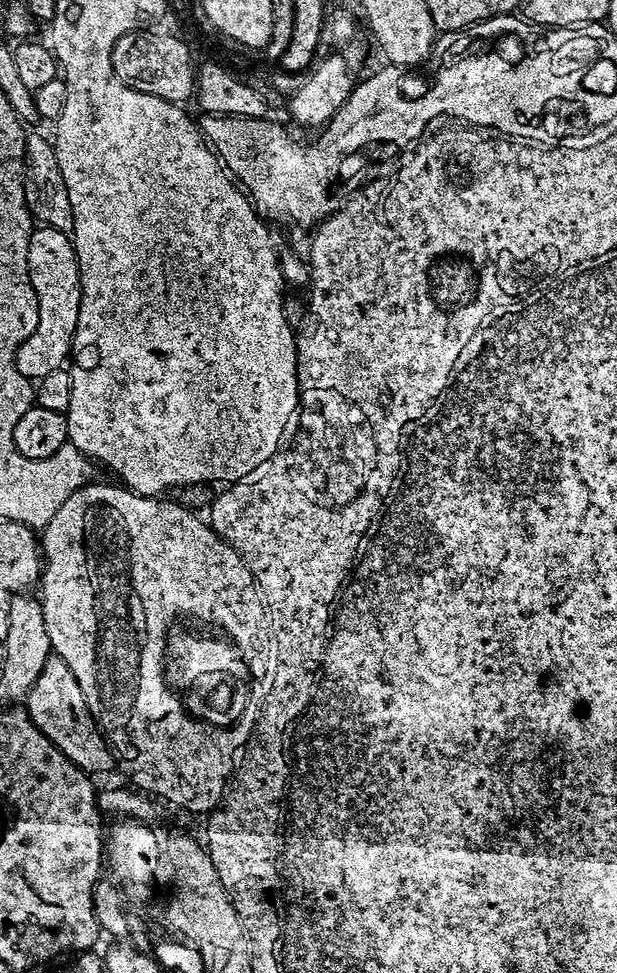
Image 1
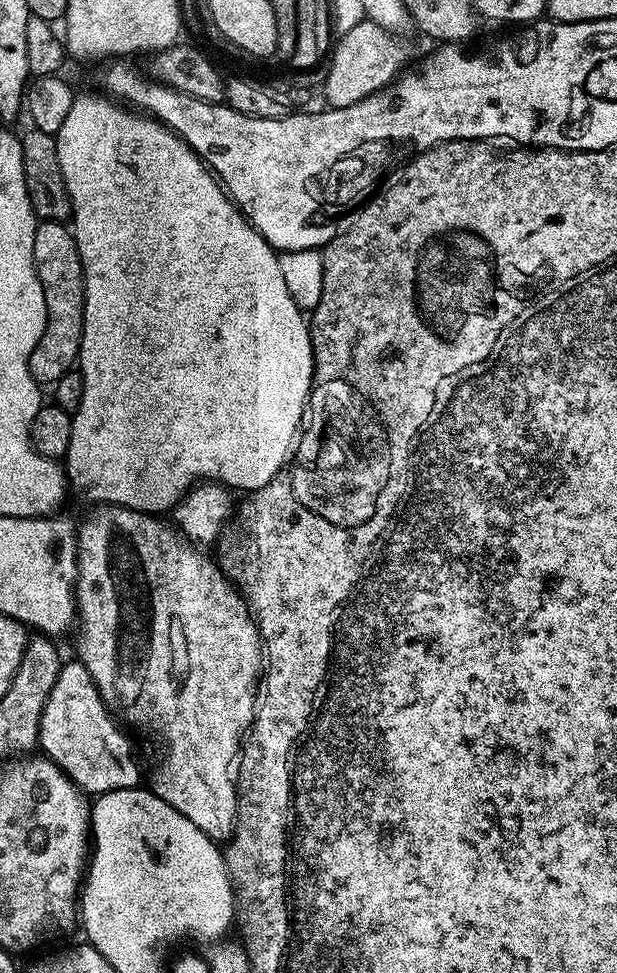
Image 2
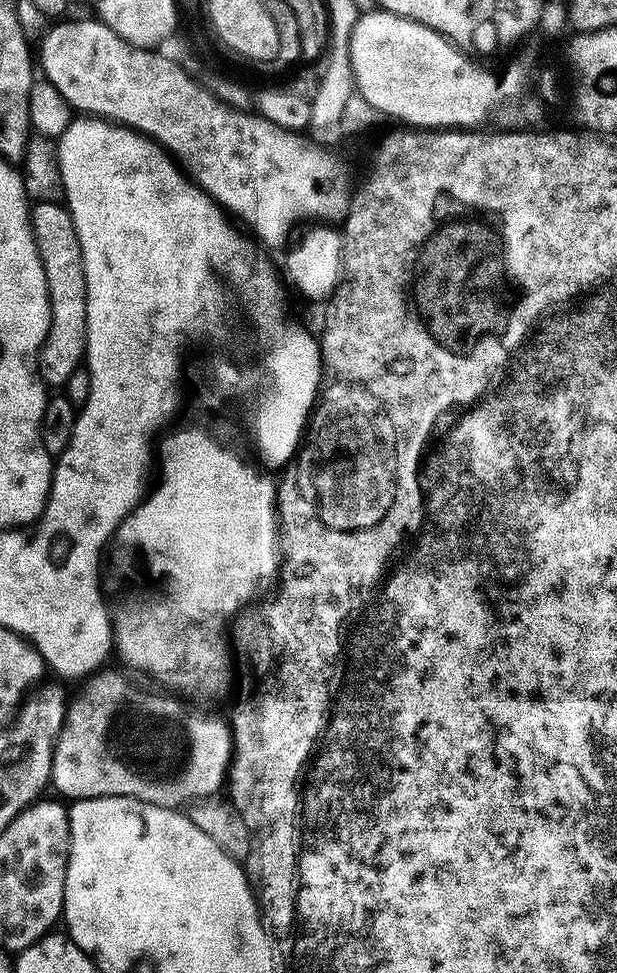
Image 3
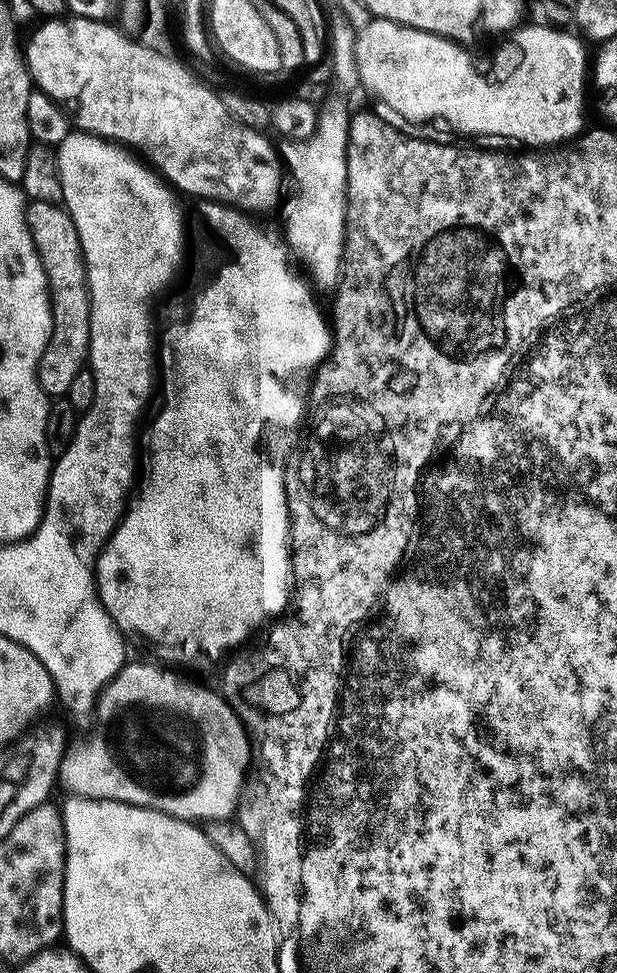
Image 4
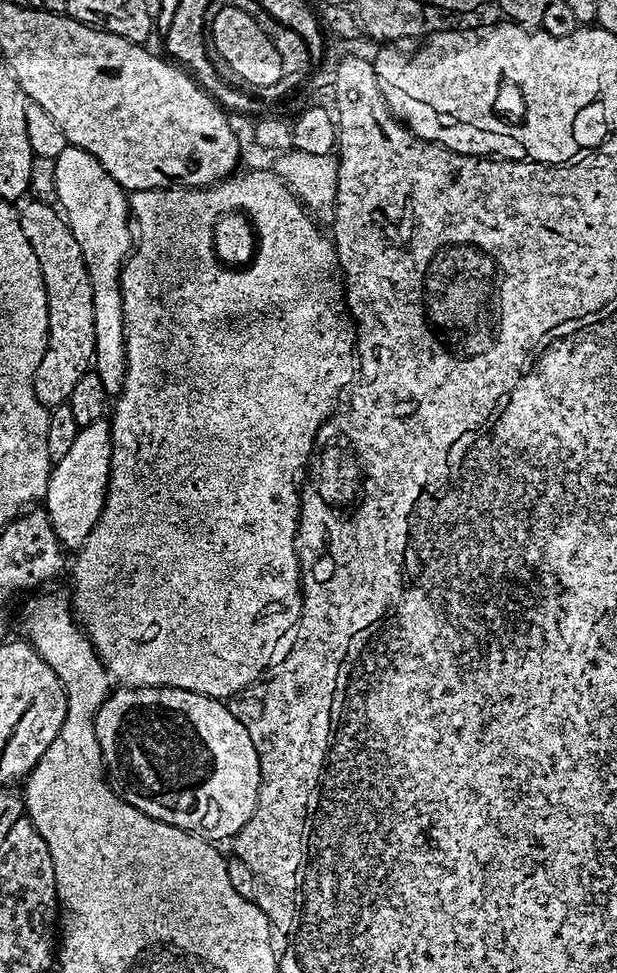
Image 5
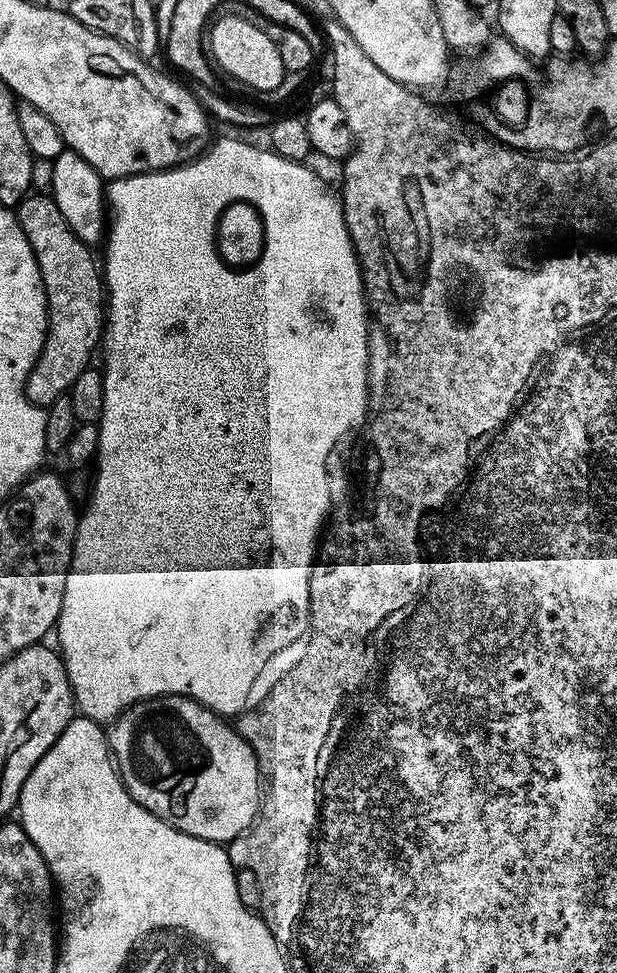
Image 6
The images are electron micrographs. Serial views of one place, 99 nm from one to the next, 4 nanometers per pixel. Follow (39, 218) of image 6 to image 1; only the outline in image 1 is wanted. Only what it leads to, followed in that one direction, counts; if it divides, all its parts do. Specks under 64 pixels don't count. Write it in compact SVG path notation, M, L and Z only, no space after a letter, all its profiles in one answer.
M47 226L33 227L26 247L28 277L38 298L38 326L34 326L34 334L18 346L16 365L27 380L39 382L46 374L54 374L54 370L65 367L72 355L72 339L82 302L80 267L71 235L62 230Z

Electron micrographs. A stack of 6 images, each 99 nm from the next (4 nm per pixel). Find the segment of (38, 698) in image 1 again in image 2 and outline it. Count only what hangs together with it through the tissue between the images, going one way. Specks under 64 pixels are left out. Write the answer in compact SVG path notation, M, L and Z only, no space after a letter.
M72 658L69 664L68 661L61 663L56 691L46 700L42 710L38 744L43 755L53 760L81 792L126 792L141 783L132 746L127 736L116 727L117 721L104 705L90 670L86 670L76 658Z

